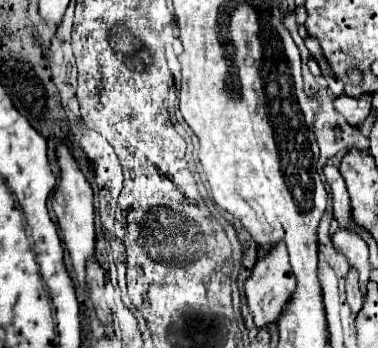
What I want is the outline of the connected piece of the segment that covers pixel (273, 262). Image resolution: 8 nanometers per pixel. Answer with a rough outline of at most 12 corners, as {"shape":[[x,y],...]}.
{"shape":[[285,246],[263,256],[245,282],[257,328],[269,328],[293,278]]}

